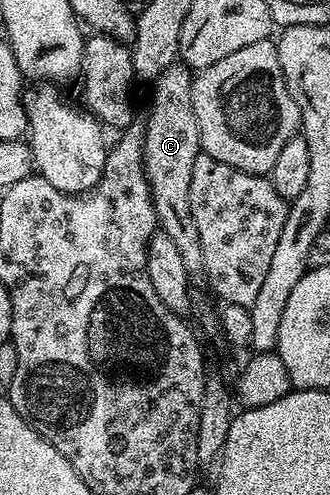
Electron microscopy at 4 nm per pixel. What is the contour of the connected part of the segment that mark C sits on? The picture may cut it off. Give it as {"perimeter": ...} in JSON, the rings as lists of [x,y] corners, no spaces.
{"perimeter":[[[180,61],[163,69],[163,73],[152,80],[153,92],[149,95],[149,112],[143,118],[145,140],[141,148],[158,228],[167,233],[179,249],[189,276],[197,277],[204,272],[205,262],[203,245],[199,245],[199,228],[195,225],[195,217],[191,217],[191,173],[195,170],[195,157],[202,154],[199,125],[191,109],[192,84],[190,68]]]}

